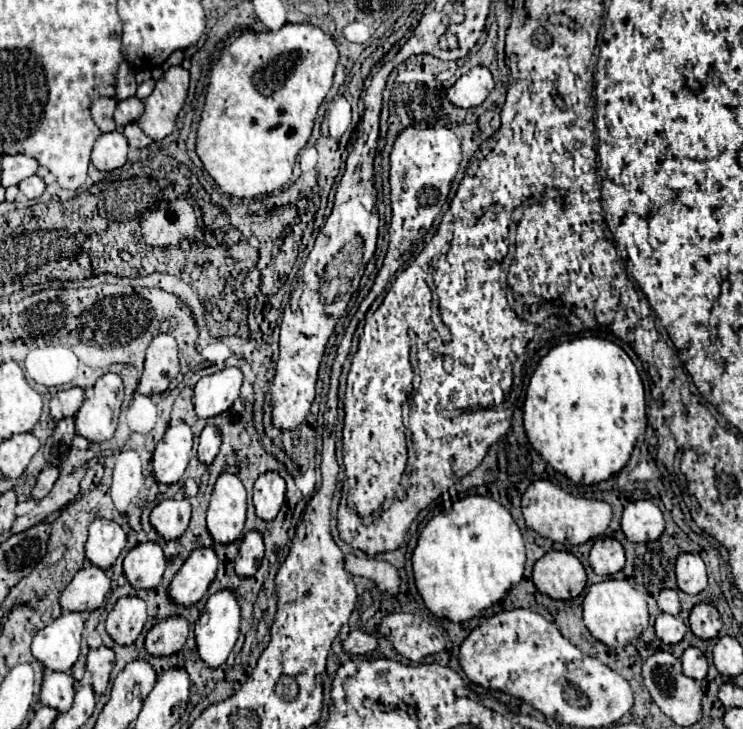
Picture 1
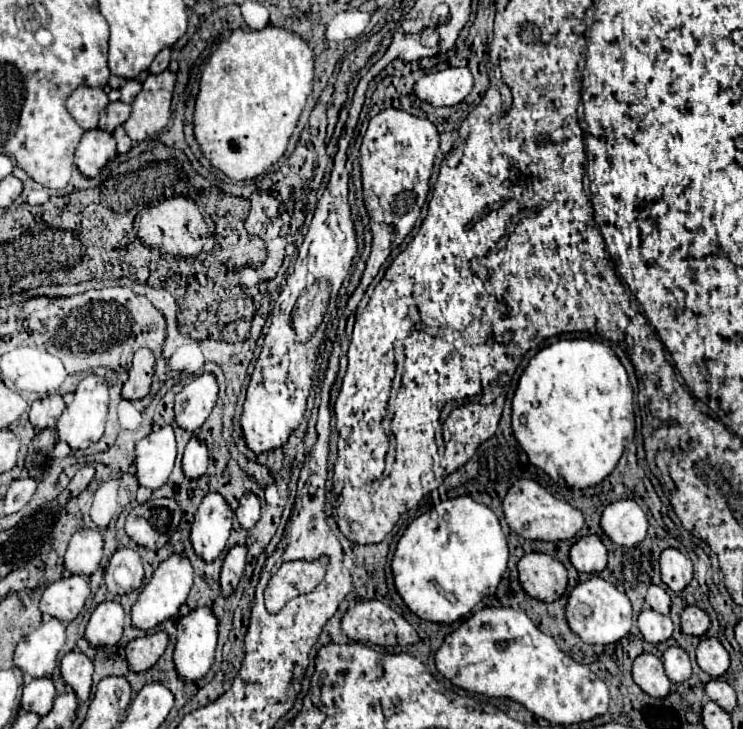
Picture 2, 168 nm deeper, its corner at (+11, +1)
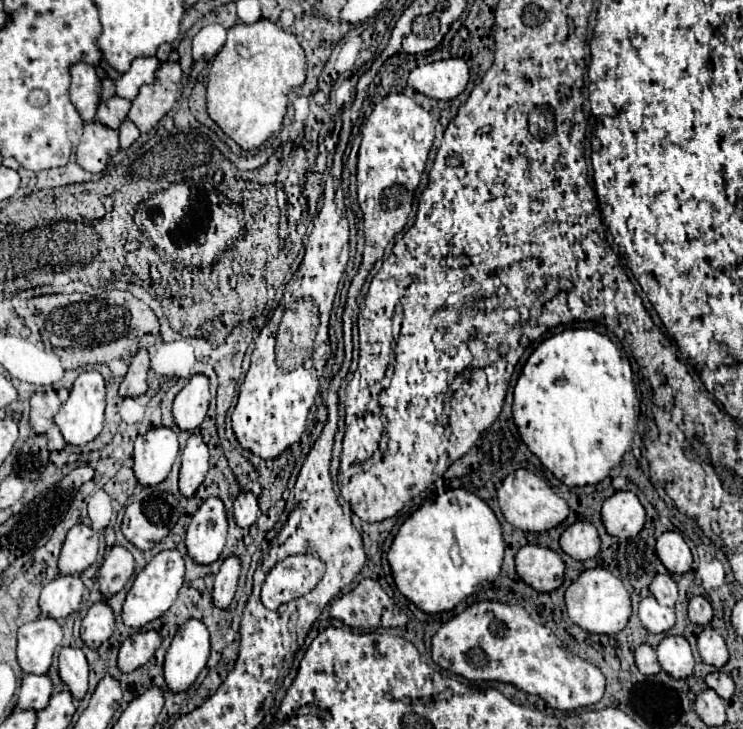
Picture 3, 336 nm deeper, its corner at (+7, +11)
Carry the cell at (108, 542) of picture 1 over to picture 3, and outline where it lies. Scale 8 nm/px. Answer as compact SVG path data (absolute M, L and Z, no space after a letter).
M77 524L67 532L59 554L59 574L81 574L97 558L99 538L91 526Z

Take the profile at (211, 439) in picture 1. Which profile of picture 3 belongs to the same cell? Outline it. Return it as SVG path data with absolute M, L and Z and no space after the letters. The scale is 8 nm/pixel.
M191 436L181 454L181 472L179 472L179 492L185 498L193 498L197 488L203 484L209 466L209 450L201 436Z

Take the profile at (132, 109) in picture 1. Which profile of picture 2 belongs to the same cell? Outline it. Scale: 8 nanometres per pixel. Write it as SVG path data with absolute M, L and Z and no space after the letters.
M111 102L105 110L99 114L99 128L105 132L113 132L117 126L125 124L125 120L131 114L131 104L125 102Z

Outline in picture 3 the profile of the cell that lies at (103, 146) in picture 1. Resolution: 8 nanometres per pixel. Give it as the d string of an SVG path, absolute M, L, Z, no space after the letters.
M87 122L77 144L77 164L91 174L103 172L119 152L119 134L101 122Z

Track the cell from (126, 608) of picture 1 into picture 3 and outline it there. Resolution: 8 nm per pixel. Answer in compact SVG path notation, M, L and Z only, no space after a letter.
M97 602L89 608L87 616L81 620L81 640L89 648L99 648L111 638L115 630L113 610L105 602Z

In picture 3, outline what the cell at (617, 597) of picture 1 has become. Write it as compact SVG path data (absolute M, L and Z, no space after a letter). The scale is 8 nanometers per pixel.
M593 568L581 572L581 576L565 590L565 606L569 618L591 634L617 634L627 626L631 616L631 598L623 582L605 568Z

